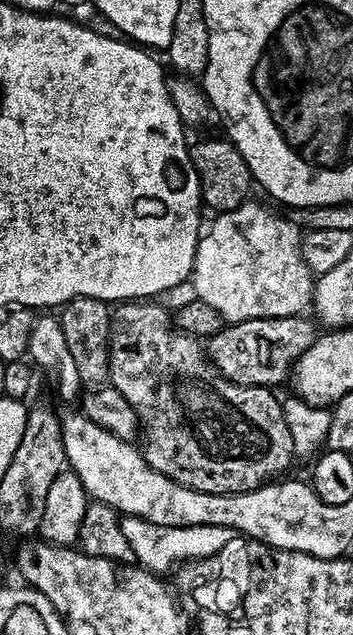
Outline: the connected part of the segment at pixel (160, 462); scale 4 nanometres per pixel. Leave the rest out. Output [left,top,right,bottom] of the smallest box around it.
[106,302,294,494]

